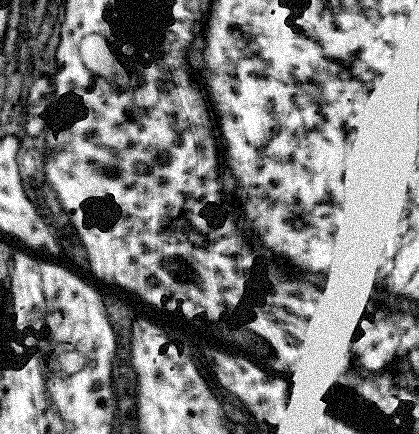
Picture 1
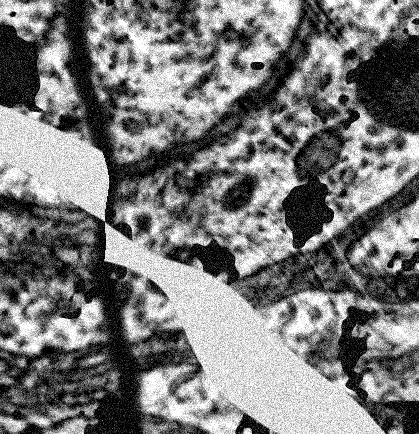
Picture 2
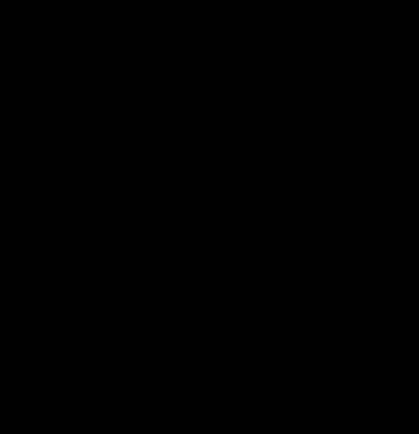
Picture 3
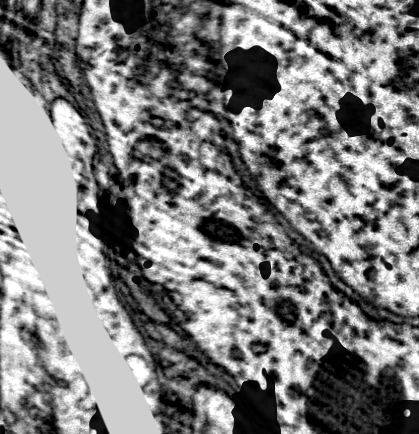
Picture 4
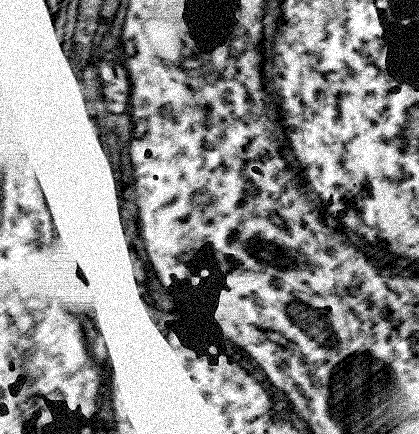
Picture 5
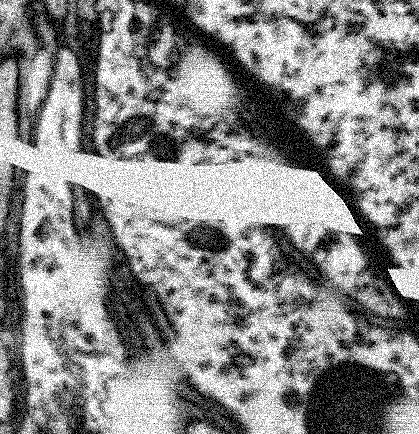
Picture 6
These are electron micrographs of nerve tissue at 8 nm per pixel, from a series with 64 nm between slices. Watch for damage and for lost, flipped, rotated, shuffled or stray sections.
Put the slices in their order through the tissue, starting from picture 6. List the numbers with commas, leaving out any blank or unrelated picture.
6, 4, 2, 1, 5

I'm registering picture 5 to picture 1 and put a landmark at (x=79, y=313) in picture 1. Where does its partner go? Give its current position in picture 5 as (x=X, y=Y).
(x=60, y=349)

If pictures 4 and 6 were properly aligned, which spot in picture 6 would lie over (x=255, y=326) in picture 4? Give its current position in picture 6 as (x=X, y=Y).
(x=243, y=339)

